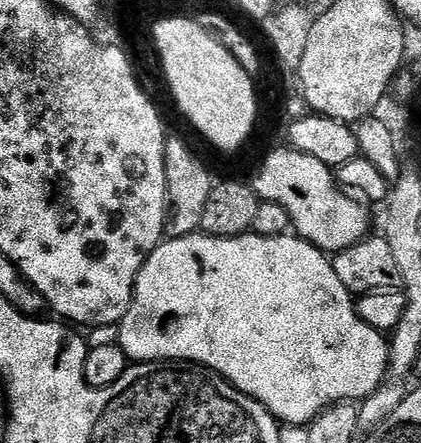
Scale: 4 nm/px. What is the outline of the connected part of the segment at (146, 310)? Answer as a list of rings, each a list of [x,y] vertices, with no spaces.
[[[249,232],[245,237],[207,237],[205,233],[189,233],[187,237],[170,237],[163,240],[152,251],[152,255],[144,263],[134,284],[134,298],[128,311],[122,317],[118,330],[117,344],[134,363],[147,361],[193,361],[195,365],[203,365],[214,373],[220,374],[235,389],[244,395],[260,402],[269,411],[274,420],[282,425],[309,426],[331,405],[342,402],[361,403],[376,387],[380,387],[386,379],[386,368],[390,362],[389,340],[376,327],[364,323],[360,319],[355,298],[340,283],[336,276],[334,262],[322,250],[302,240],[297,235],[281,237],[262,237],[259,233]]]

